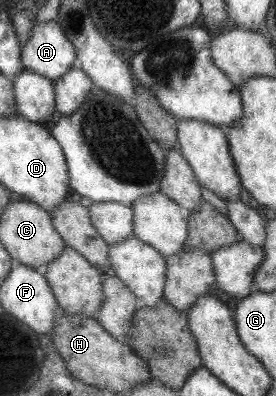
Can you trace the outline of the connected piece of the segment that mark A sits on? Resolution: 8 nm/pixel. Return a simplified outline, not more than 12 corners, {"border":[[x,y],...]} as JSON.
{"border":[[55,21],[28,32],[24,69],[52,81],[75,65],[75,47]]}

